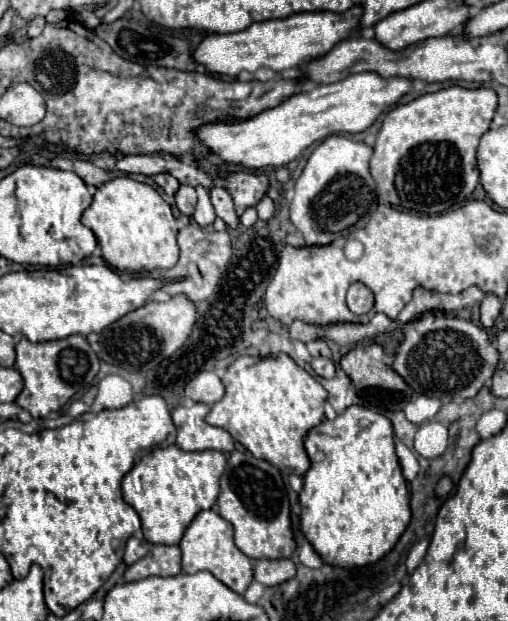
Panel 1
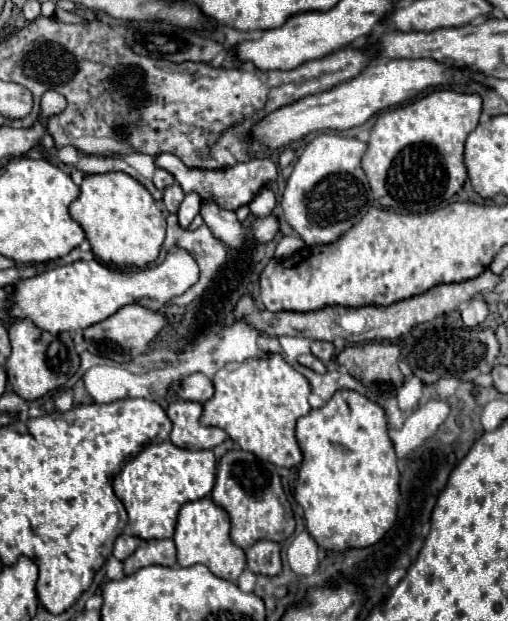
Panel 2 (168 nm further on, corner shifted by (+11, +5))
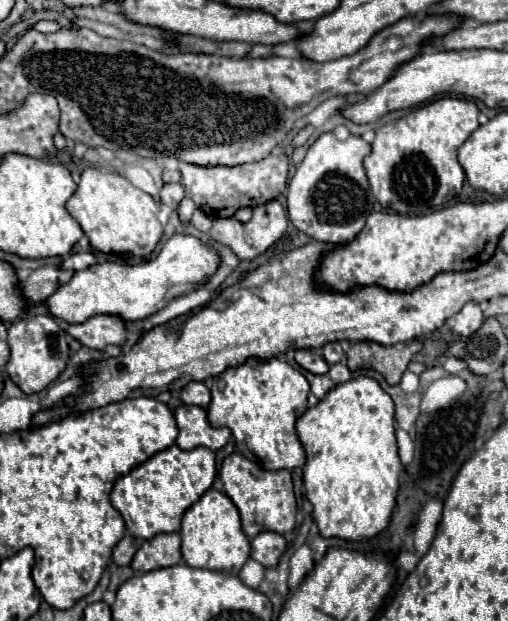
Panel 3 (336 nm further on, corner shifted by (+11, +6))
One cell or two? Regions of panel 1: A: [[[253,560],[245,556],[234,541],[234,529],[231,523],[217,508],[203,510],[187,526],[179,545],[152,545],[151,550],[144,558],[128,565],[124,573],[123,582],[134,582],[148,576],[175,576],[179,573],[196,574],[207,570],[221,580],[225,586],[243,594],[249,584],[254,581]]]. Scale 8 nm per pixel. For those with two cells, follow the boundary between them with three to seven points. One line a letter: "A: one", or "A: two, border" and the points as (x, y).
A: two, border (178, 545), (181, 552), (182, 572)

